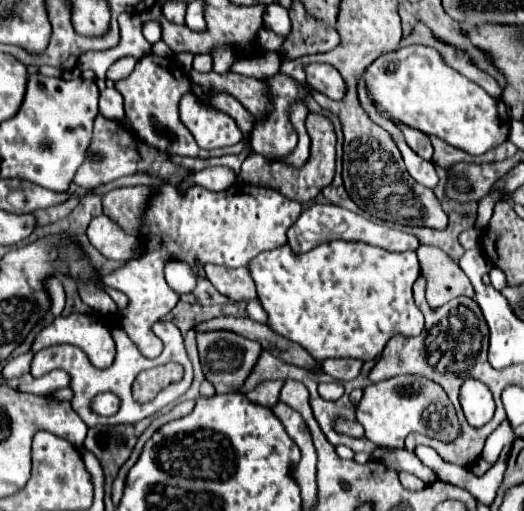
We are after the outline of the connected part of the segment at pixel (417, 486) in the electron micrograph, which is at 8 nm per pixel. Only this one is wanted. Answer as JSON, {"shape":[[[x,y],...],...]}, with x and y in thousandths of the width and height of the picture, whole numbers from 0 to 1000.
{"shape":[[[763,924],[761,937],[765,947],[779,959],[800,961],[813,951],[807,941],[779,924]]]}

